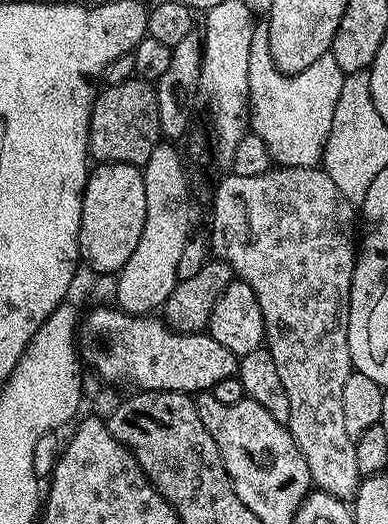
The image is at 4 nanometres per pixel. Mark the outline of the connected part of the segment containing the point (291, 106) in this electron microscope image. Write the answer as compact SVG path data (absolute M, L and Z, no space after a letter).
M267 20L255 22L254 35L250 35L248 120L251 132L262 139L277 166L315 169L323 162L326 139L330 139L330 127L334 123L334 107L345 76L331 53L314 59L306 71L284 73L270 55Z

